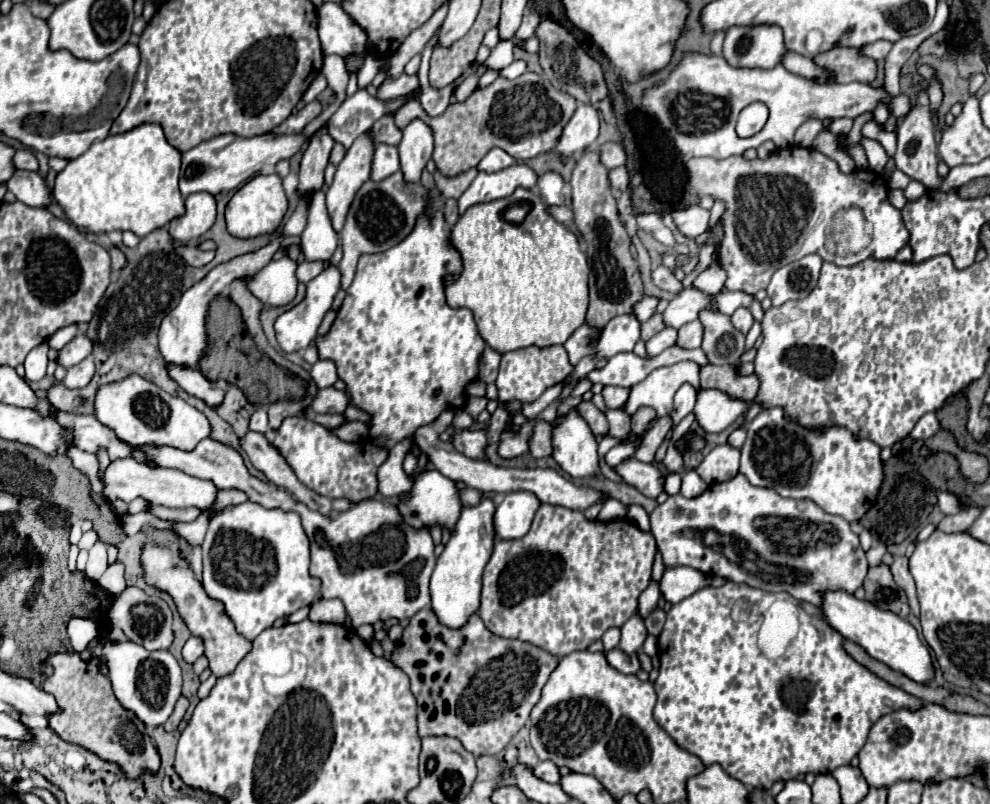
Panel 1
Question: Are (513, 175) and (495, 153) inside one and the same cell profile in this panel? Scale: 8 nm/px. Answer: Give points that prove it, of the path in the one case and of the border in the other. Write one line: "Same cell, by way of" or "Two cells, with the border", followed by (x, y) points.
Two cells, with the border (479, 171), (497, 172), (498, 170), (508, 168), (508, 166), (513, 166), (518, 162)

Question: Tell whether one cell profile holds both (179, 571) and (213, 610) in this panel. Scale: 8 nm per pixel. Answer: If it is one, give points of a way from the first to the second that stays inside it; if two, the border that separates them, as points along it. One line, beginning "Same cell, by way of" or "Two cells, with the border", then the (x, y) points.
Same cell, by way of (196, 591)

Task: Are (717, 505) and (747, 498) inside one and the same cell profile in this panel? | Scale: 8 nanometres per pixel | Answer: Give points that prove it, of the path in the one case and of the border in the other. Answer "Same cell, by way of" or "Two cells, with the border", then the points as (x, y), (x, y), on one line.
Same cell, by way of (742, 496)

